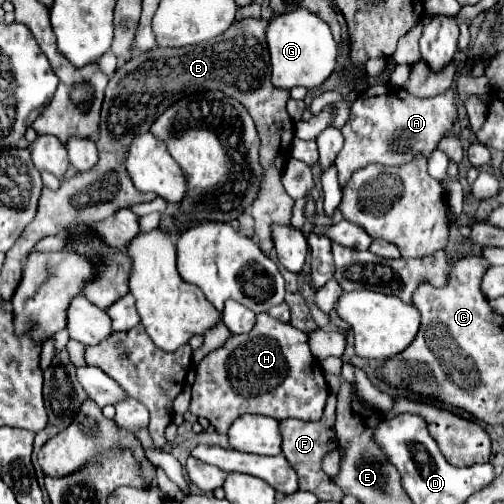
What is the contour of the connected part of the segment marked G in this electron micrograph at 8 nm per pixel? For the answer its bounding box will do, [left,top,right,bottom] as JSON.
[267,9,337,89]

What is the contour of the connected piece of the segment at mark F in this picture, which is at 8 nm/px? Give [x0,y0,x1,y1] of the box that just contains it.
[281,395,343,501]

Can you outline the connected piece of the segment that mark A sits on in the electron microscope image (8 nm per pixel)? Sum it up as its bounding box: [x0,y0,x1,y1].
[335,83,457,187]

